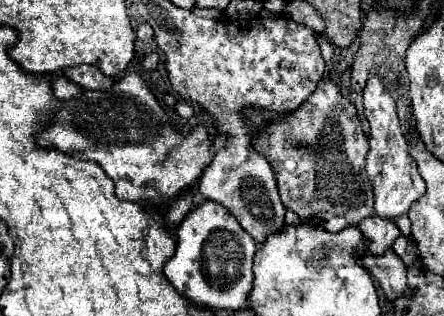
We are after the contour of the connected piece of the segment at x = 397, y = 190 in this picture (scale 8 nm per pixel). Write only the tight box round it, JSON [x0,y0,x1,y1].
[363,76,425,218]

